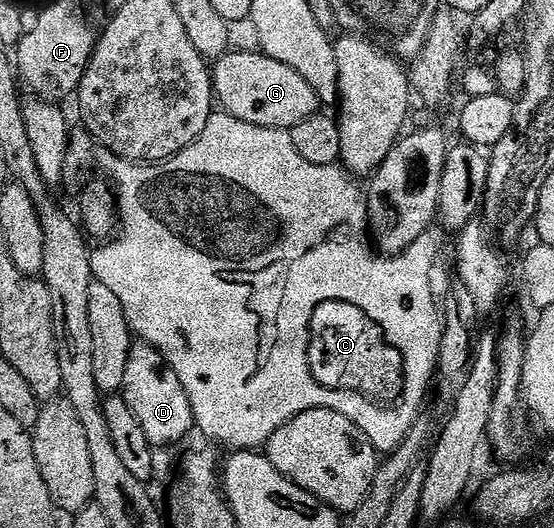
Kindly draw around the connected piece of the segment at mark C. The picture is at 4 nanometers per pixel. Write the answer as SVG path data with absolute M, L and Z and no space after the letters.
M320 302L320 306L316 306L312 310L312 322L304 325L305 331L310 337L310 346L308 355L311 365L318 366L322 364L322 384L326 388L339 388L345 390L347 386L358 386L366 392L372 392L380 398L388 398L392 393L392 384L389 379L382 377L382 372L389 373L399 361L398 352L389 352L390 348L382 344L376 324L362 312L356 310L352 306L346 304L338 304L336 302Z

